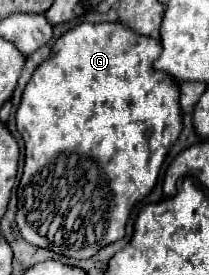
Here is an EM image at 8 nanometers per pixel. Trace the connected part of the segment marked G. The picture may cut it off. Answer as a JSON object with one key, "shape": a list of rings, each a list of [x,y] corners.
{"shape":[[[119,21],[117,23],[81,23],[73,29],[69,29],[65,35],[61,35],[57,39],[57,43],[53,45],[51,57],[35,69],[33,77],[29,79],[29,83],[23,91],[21,105],[17,109],[17,131],[21,133],[21,137],[25,141],[25,167],[23,167],[21,183],[17,187],[17,201],[19,201],[17,203],[17,227],[27,243],[57,251],[59,255],[65,255],[65,257],[91,259],[99,249],[123,239],[131,209],[135,207],[137,201],[147,197],[149,191],[155,187],[161,165],[165,161],[165,155],[171,149],[171,145],[179,139],[181,129],[183,129],[177,81],[169,73],[153,69],[153,61],[159,59],[161,51],[163,51],[163,47],[157,39],[139,35],[133,29],[129,29],[127,25],[121,25]]]}

